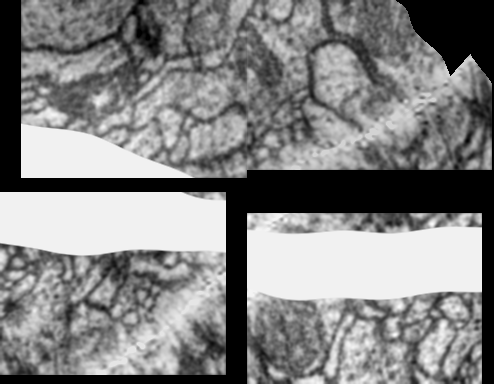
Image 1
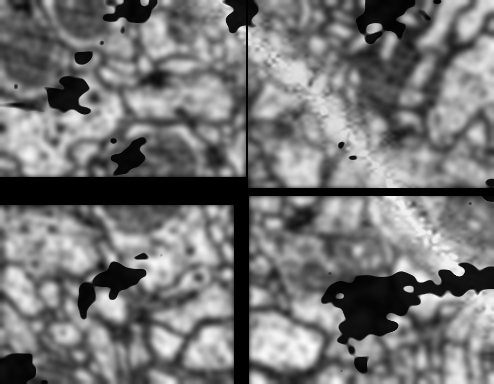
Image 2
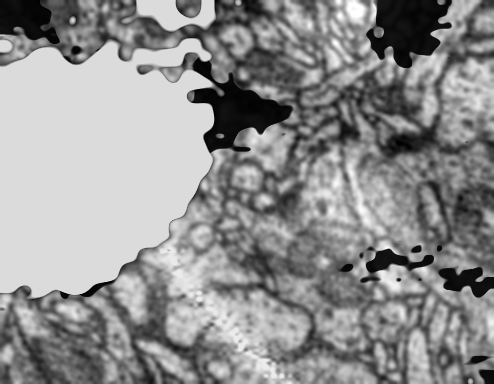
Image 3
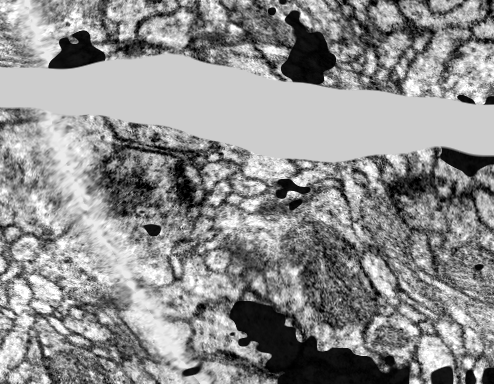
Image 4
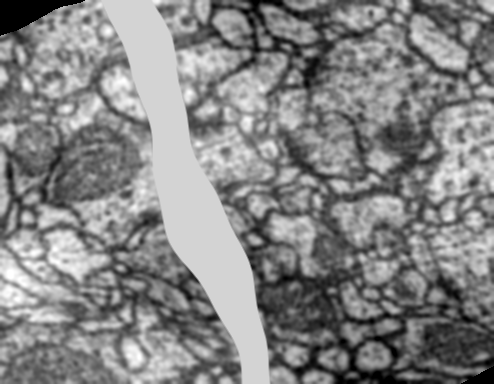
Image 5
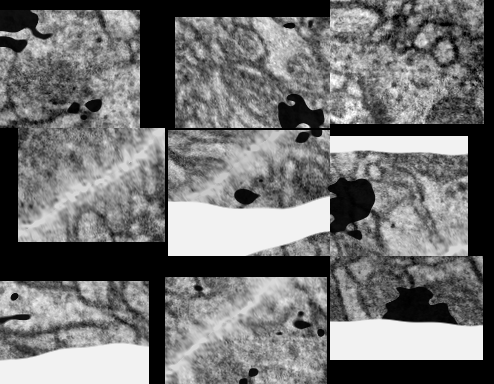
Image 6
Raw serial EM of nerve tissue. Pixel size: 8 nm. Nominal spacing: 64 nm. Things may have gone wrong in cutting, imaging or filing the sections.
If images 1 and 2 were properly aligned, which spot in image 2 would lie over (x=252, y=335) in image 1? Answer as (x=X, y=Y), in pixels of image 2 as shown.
(x=174, y=125)

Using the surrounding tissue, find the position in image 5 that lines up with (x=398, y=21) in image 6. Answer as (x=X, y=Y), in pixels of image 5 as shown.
(x=422, y=203)

